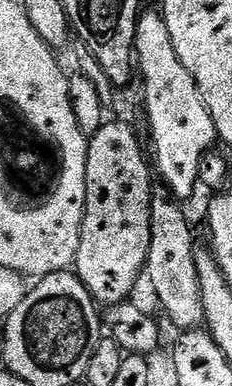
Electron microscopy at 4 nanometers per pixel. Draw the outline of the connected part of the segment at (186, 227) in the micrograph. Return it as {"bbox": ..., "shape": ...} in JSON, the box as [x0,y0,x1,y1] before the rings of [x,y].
{"bbox":[146,187,204,330],"shape":[[[159,187],[151,195],[151,238],[147,256],[146,280],[151,280],[151,289],[159,300],[167,317],[176,325],[176,330],[197,329],[204,324],[201,283],[197,279],[195,250],[197,242],[191,234],[191,225],[183,209],[174,201],[172,190]]]}

